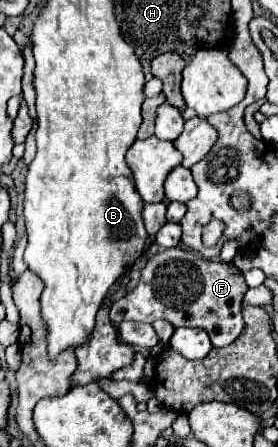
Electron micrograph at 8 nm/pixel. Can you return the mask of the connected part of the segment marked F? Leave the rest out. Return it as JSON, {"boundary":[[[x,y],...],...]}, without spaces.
{"boundary":[[[172,247],[172,249],[166,249],[166,251],[162,249],[154,257],[148,259],[146,267],[140,273],[138,285],[130,293],[126,293],[122,299],[112,303],[110,321],[114,325],[118,325],[120,321],[154,323],[158,319],[166,319],[174,327],[200,327],[210,335],[214,347],[226,347],[244,329],[240,303],[242,303],[242,297],[244,297],[246,291],[248,291],[248,285],[246,285],[242,273],[234,267],[234,263],[222,263],[222,261],[212,261],[212,259],[198,257],[192,249],[180,249],[180,247]]]}

